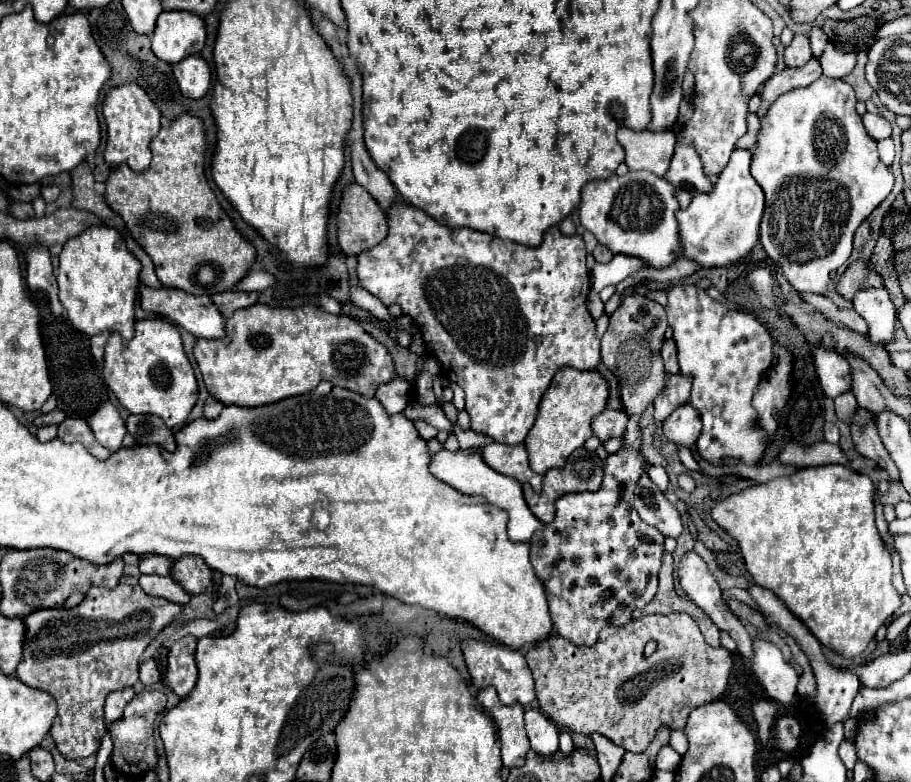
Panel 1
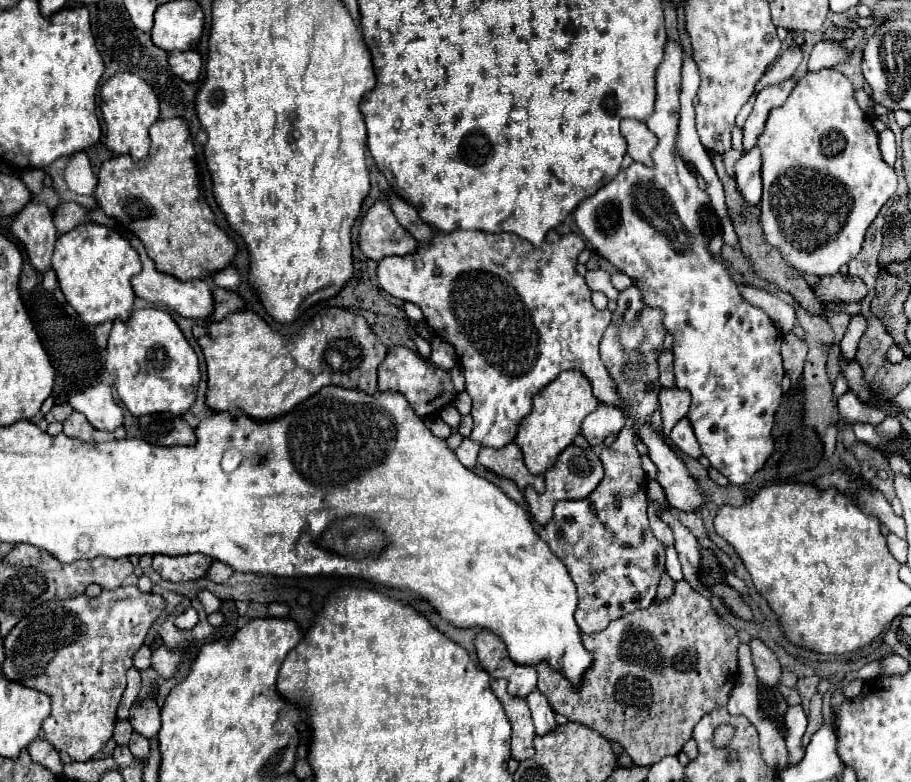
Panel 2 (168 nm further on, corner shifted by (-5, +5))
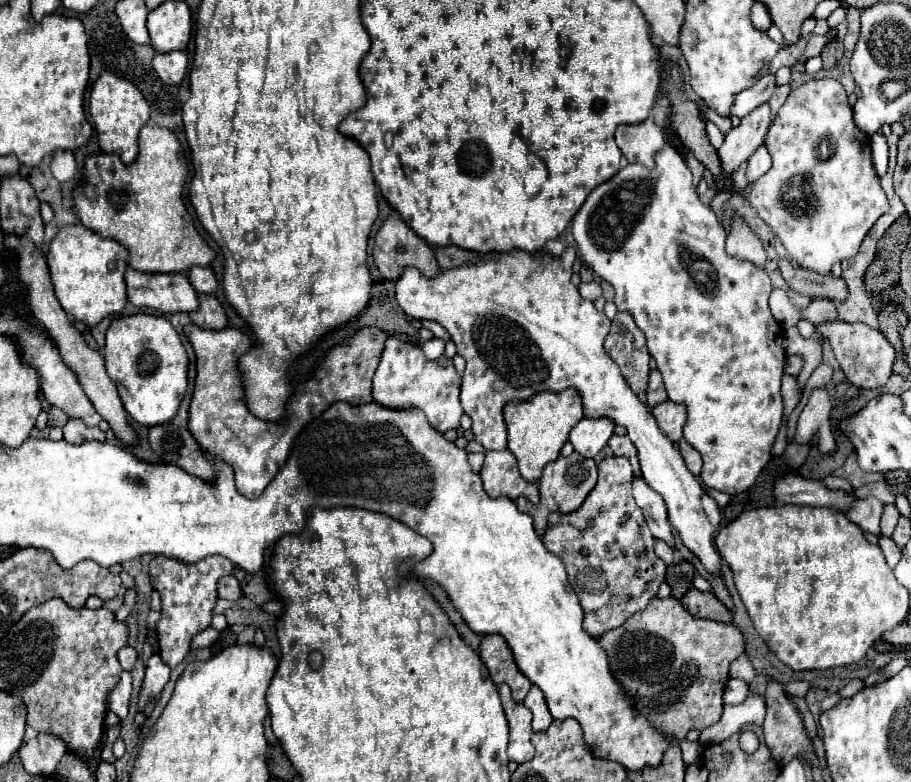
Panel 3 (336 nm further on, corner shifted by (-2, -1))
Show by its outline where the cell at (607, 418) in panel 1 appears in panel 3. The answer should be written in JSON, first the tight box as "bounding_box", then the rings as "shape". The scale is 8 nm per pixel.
{"bounding_box":[570,418,614,458],"shape":[[[582,418],[572,430],[570,430],[570,442],[574,450],[586,458],[594,458],[610,440],[614,434],[614,422],[608,418]]]}

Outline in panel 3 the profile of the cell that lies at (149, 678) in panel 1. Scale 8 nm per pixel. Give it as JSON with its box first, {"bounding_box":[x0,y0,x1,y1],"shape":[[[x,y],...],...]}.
{"bounding_box":[116,646,136,670],"shape":[[[124,646],[122,650],[118,650],[116,656],[118,656],[118,662],[124,670],[130,670],[136,664],[136,650],[130,646]]]}

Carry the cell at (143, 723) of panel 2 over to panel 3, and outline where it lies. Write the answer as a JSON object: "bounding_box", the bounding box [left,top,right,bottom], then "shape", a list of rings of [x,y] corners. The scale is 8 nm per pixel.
{"bounding_box":[140,654,170,710],"shape":[[[152,654],[152,658],[146,664],[146,676],[144,676],[142,694],[140,694],[140,710],[144,710],[144,706],[152,696],[160,696],[168,678],[170,678],[170,668],[162,662],[158,654]]]}

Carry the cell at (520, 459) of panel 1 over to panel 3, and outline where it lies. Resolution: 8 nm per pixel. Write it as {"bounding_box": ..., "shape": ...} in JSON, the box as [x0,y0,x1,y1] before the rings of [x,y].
{"bounding_box":[482,450,540,504],"shape":[[[500,450],[500,452],[486,452],[486,460],[482,466],[482,482],[484,490],[488,492],[490,498],[498,496],[508,496],[512,500],[526,496],[532,504],[540,502],[538,486],[528,484],[520,472],[516,458],[512,456],[510,450]]]}

